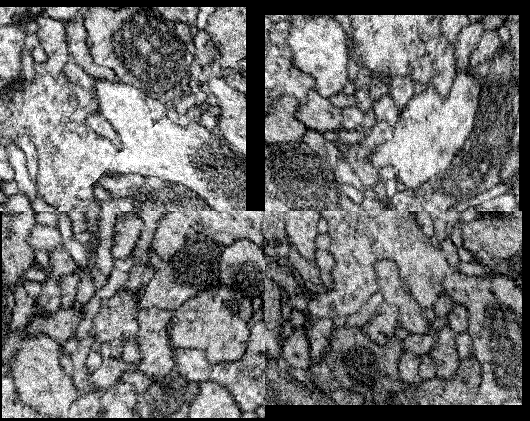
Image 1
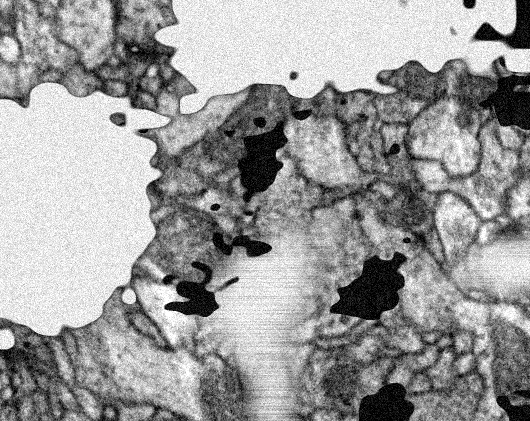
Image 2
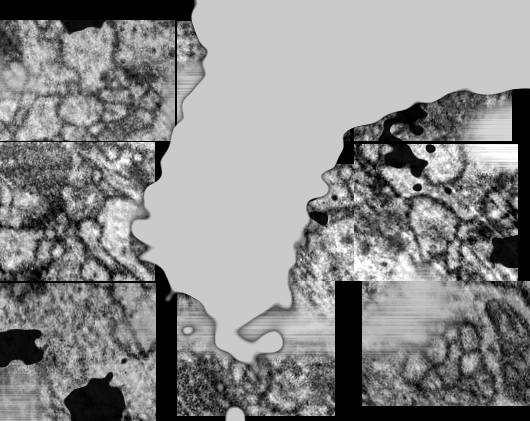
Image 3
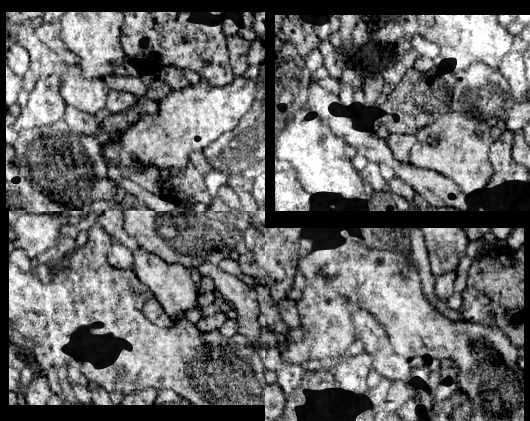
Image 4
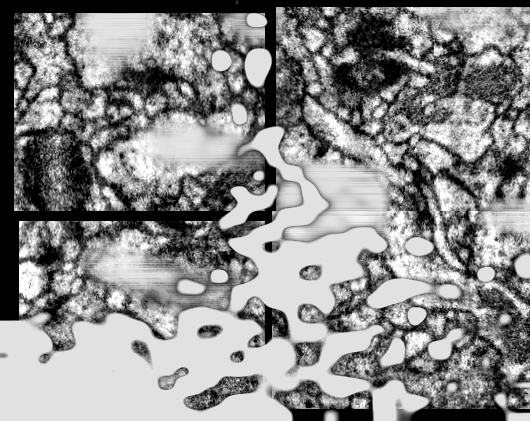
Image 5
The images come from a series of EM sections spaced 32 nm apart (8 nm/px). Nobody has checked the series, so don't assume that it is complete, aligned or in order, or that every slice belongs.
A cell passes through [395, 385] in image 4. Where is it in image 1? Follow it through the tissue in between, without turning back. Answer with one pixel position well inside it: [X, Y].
[409, 369]

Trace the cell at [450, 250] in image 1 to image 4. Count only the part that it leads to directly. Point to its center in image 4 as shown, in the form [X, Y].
[445, 283]

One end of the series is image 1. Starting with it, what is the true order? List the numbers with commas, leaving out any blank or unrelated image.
1, 2, 3, 4, 5

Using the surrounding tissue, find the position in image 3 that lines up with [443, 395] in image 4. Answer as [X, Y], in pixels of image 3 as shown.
[466, 370]

